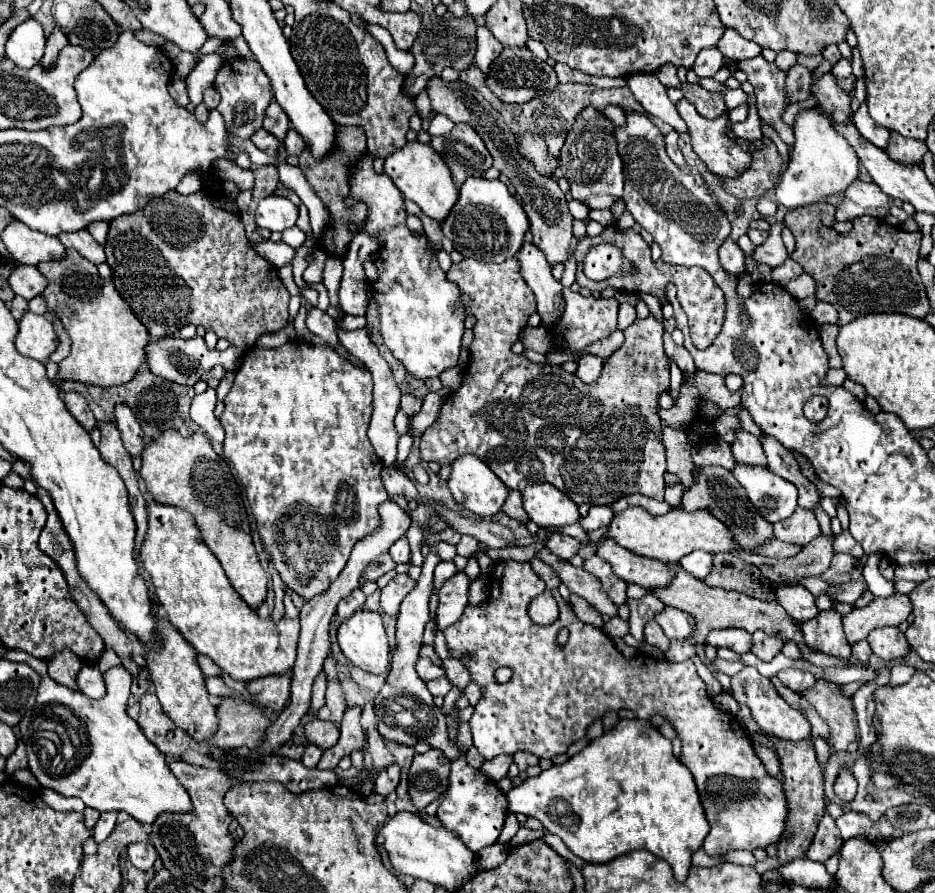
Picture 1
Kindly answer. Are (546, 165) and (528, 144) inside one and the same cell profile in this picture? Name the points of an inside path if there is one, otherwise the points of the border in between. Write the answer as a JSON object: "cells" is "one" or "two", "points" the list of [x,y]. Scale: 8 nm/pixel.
{"cells":"one","points":[[539,156]]}

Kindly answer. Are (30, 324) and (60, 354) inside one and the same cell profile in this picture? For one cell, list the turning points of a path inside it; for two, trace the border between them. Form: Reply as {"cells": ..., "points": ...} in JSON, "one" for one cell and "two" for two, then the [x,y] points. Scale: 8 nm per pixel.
{"cells":"two","points":[[49,360],[49,357],[56,351],[56,348],[59,344],[58,336],[54,330],[53,322],[51,321],[50,316]]}

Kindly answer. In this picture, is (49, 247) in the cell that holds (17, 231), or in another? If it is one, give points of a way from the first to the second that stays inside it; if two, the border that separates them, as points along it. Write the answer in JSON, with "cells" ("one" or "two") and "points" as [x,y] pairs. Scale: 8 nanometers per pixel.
{"cells":"one","points":[[30,246]]}

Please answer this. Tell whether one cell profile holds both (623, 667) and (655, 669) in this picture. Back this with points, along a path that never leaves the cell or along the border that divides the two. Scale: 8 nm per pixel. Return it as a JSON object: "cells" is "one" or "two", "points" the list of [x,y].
{"cells":"one","points":[[639,670]]}

